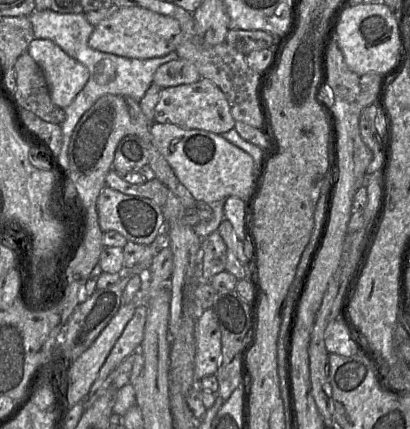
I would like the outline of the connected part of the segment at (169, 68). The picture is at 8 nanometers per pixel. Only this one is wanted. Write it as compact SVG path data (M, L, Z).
M175 59L159 66L155 72L152 83L161 89L191 84L200 79L195 65L184 59Z

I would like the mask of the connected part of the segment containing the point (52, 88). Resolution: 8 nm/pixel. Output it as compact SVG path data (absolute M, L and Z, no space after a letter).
M35 38L27 53L42 70L52 103L63 109L69 106L86 85L88 69L48 39Z

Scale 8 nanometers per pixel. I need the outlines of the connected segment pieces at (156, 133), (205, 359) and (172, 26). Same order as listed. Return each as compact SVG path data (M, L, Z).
M157 122L151 124L150 132L158 151L195 200L214 204L229 196L242 199L250 192L255 167L254 160L248 153L227 141L222 135Z
M212 308L198 312L195 341L194 377L197 383L205 376L216 375L221 367L221 332Z
M114 7L109 17L94 27L88 44L94 50L125 58L150 59L176 51L181 41L181 27L176 19L141 7Z

